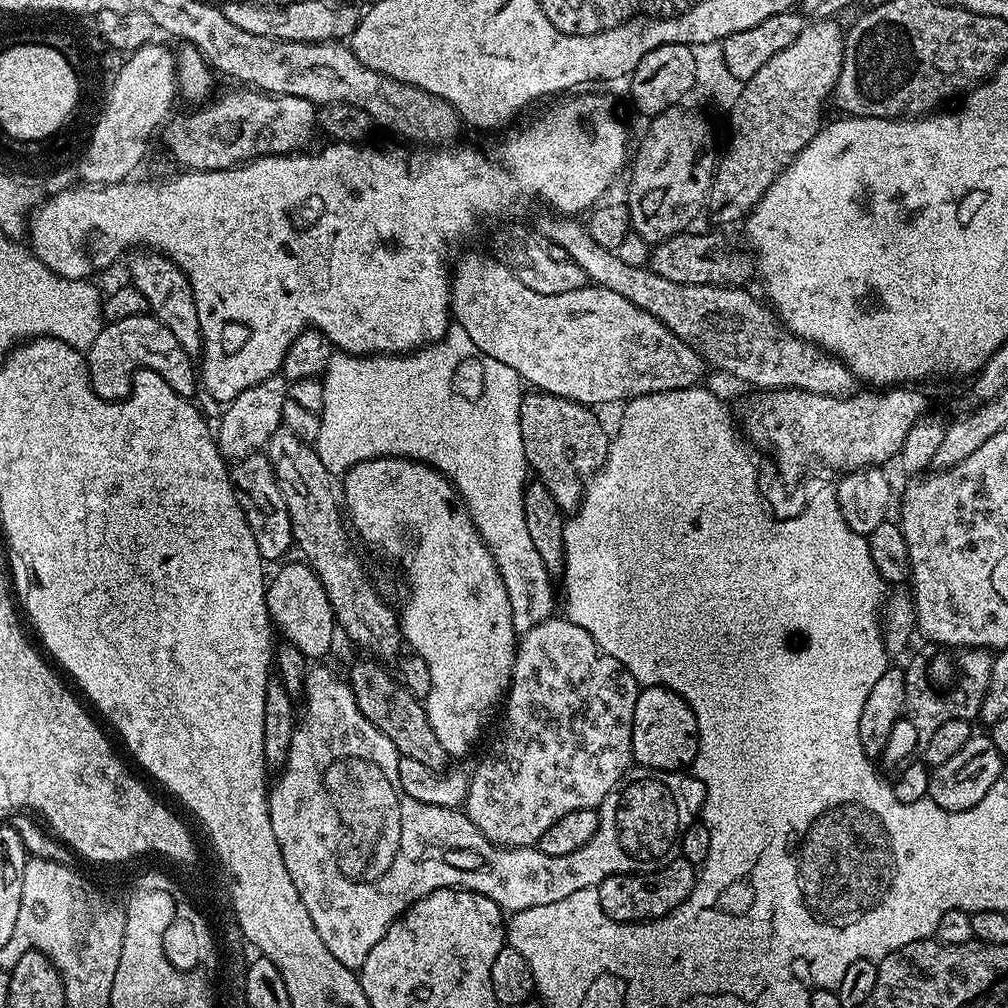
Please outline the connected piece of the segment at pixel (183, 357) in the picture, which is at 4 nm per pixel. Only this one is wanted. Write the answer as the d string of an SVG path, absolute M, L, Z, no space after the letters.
M151 314L122 318L105 323L98 338L86 349L88 377L92 389L103 400L122 400L132 390L132 376L139 368L149 368L158 373L179 396L195 397L198 392L198 368L194 358L182 350L178 338L162 326Z

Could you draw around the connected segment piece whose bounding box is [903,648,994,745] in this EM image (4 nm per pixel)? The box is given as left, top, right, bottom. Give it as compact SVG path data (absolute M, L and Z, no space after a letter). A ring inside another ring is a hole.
M965 648L957 651L956 669L952 672L952 681L939 692L928 681L928 672L924 668L908 668L905 671L906 696L903 715L912 723L916 731L917 741L921 745L930 742L930 734L938 730L938 726L951 720L975 721L980 714L982 698L986 696L986 686L990 686L993 653L986 648Z

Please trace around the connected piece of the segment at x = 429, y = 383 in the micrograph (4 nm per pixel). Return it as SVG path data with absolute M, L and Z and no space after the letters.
M455 322L449 323L444 332L444 337L435 344L425 344L423 348L417 348L403 354L373 354L370 356L354 356L350 352L333 351L332 357L322 377L324 386L324 401L322 402L322 422L318 430L318 438L315 442L315 450L318 458L322 458L322 466L334 478L343 477L348 469L360 464L363 460L377 460L380 456L402 456L405 460L414 460L421 464L429 464L431 468L437 468L443 476L447 476L449 482L456 488L456 493L463 500L478 534L484 540L484 545L490 550L494 558L494 566L498 566L498 574L502 574L506 586L506 598L510 598L510 614L514 630L518 636L528 633L544 620L553 619L552 612L552 584L550 574L545 570L542 558L534 541L530 538L530 530L526 530L526 514L524 513L524 486L526 483L526 461L524 447L522 446L522 430L520 429L520 401L522 399L522 381L520 375L506 362L498 362L498 358L490 358L490 354L482 354L478 346L462 326Z

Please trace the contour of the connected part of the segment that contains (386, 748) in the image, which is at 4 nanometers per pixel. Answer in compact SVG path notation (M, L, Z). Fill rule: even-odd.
M328 668L307 669L305 678L305 688L302 697L304 704L304 713L299 713L298 719L295 721L293 730L293 740L290 742L289 753L286 754L285 764L279 770L275 777L274 783L271 785L268 793L268 809L270 810L270 822L274 826L274 838L278 838L278 846L282 850L282 862L286 862L286 871L290 874L290 882L294 882L294 890L298 890L298 894L302 898L302 902L306 906L306 910L310 914L310 918L314 922L314 930L318 930L318 938L322 938L322 942L326 942L326 950L330 950L330 954L334 954L334 958L338 958L338 962L342 962L342 966L358 970L366 962L366 954L370 954L370 950L374 950L374 946L378 946L378 942L382 938L382 934L386 934L386 930L392 925L402 913L416 900L421 900L426 894L430 894L439 888L465 888L468 892L477 892L486 898L490 898L505 913L511 914L521 912L522 910L530 910L530 906L546 906L549 902L558 902L561 898L566 898L569 894L574 894L574 890L586 890L587 888L595 888L601 884L608 876L614 874L626 874L627 872L653 872L662 866L666 866L670 861L680 856L680 839L682 834L686 834L686 830L697 819L698 813L701 811L704 802L704 787L702 782L697 780L695 776L681 774L680 772L663 772L662 770L654 770L653 768L633 767L624 773L624 778L616 784L616 789L610 794L606 794L606 798L599 806L600 821L598 822L598 830L594 834L594 838L590 838L590 842L586 842L586 846L582 846L580 850L574 850L574 854L562 854L561 856L551 856L550 854L542 854L539 847L531 848L501 848L499 844L491 844L486 838L486 834L482 834L482 830L478 830L478 826L474 826L474 822L470 822L467 811L460 808L443 808L442 806L430 806L427 804L418 814L418 834L406 830L406 834L402 834L402 848L376 848L372 846L374 840L378 840L378 836L370 836L370 800L356 800L352 796L347 798L336 798L331 801L332 804L327 808L324 798L324 790L322 790L322 772L324 768L332 762L332 758L340 758L340 756L364 756L364 752L392 752L395 748L390 748L390 738L386 738L386 734L382 734L382 730L378 730L368 721L362 714L362 710L358 710L356 699L352 697L352 688L343 679L340 680ZM304 796L313 796L316 800L304 801Z

